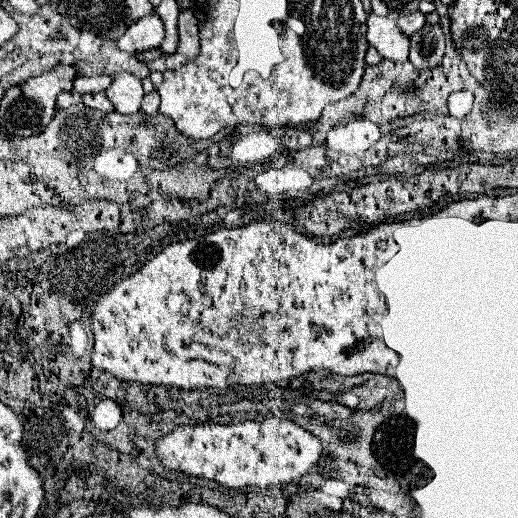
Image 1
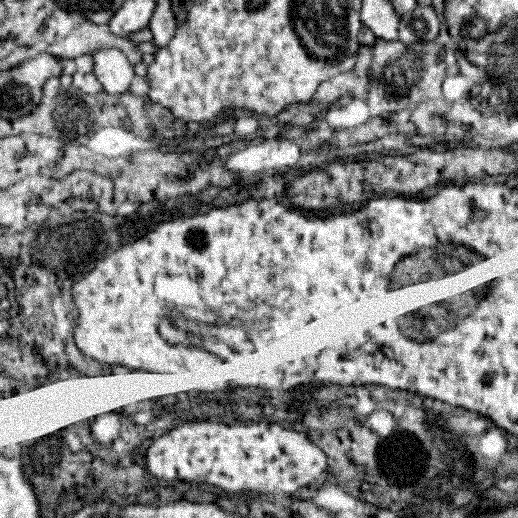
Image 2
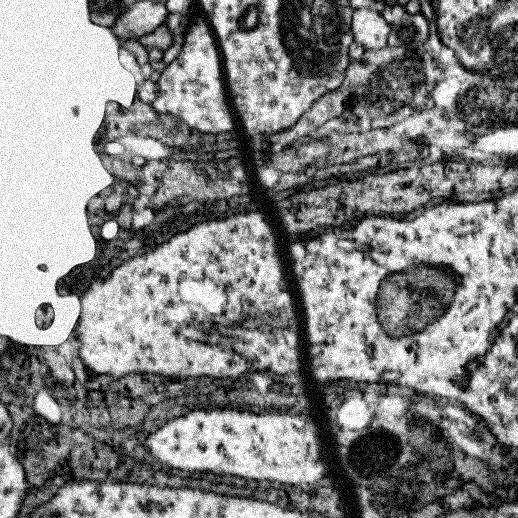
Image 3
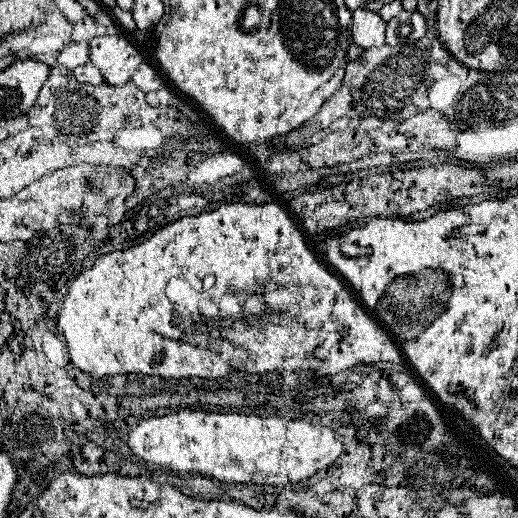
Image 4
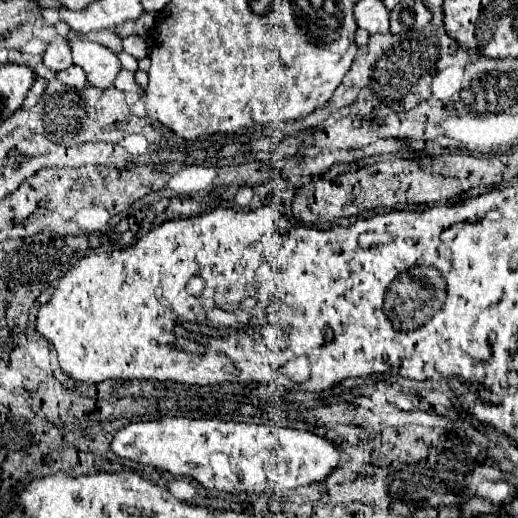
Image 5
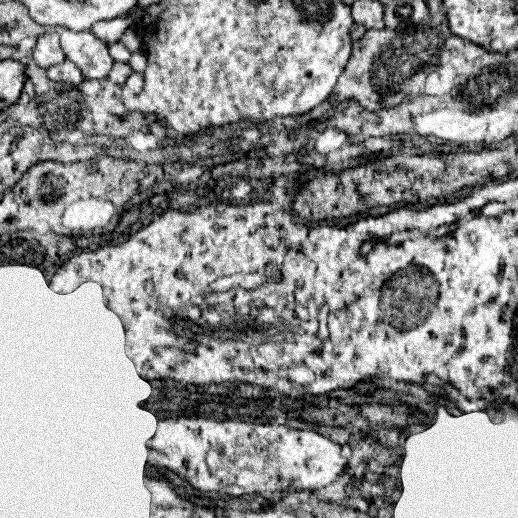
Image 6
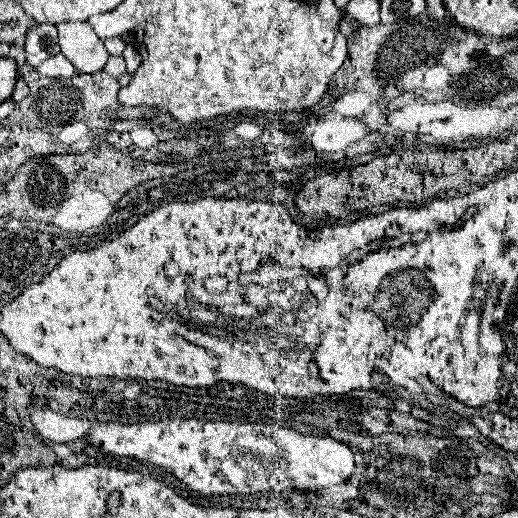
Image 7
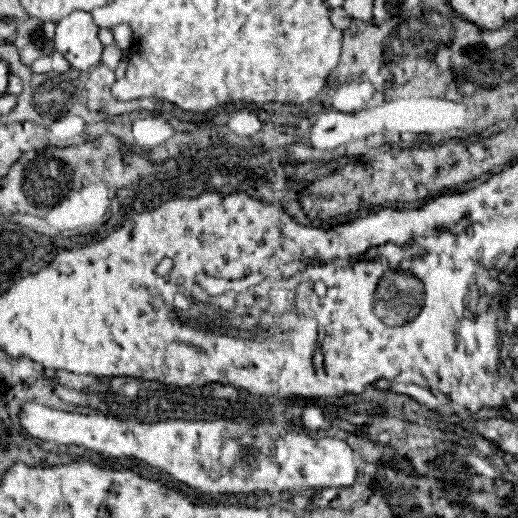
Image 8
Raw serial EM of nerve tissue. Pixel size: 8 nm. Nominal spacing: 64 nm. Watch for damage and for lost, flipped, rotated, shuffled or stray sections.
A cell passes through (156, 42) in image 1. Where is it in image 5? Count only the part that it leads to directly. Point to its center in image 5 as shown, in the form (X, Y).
(113, 10)

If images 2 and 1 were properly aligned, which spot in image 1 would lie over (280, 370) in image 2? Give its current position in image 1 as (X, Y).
(277, 361)

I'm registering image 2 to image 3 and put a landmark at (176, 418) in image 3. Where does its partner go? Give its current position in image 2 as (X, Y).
(158, 431)

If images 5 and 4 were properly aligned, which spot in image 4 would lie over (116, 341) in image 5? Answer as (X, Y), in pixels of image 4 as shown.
(122, 335)

